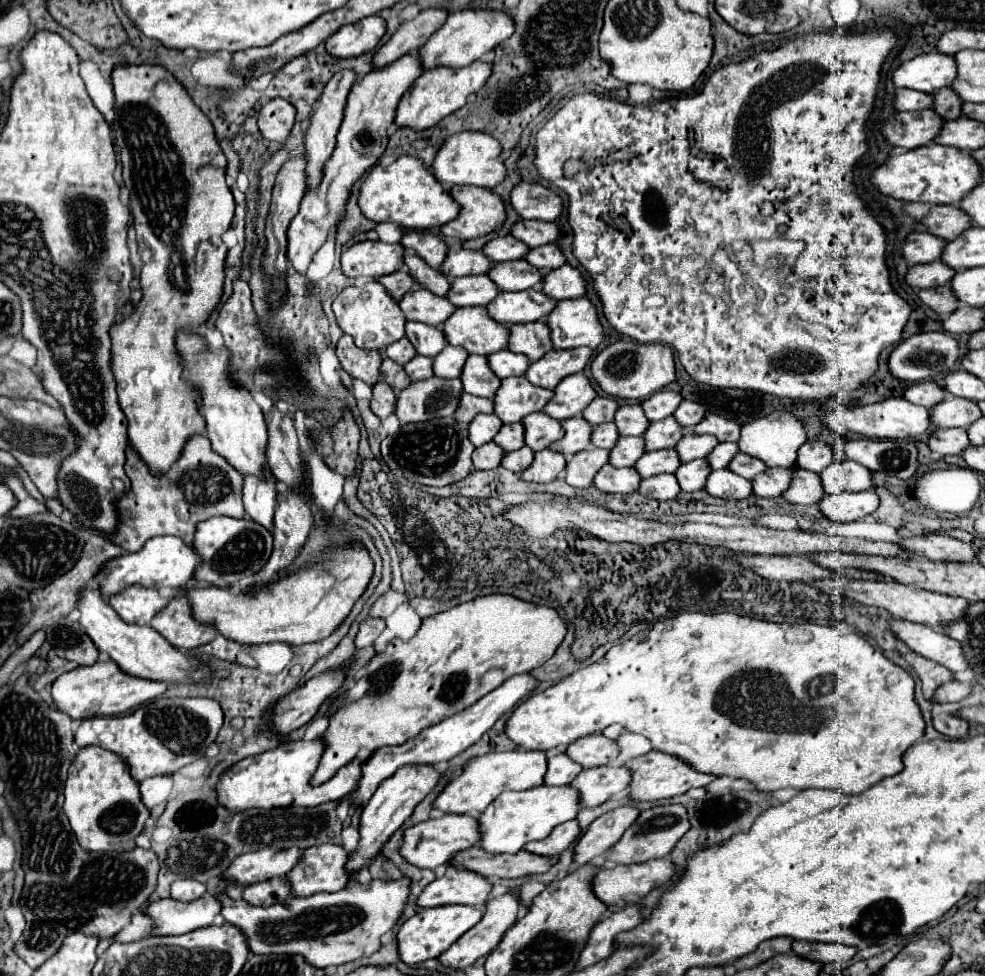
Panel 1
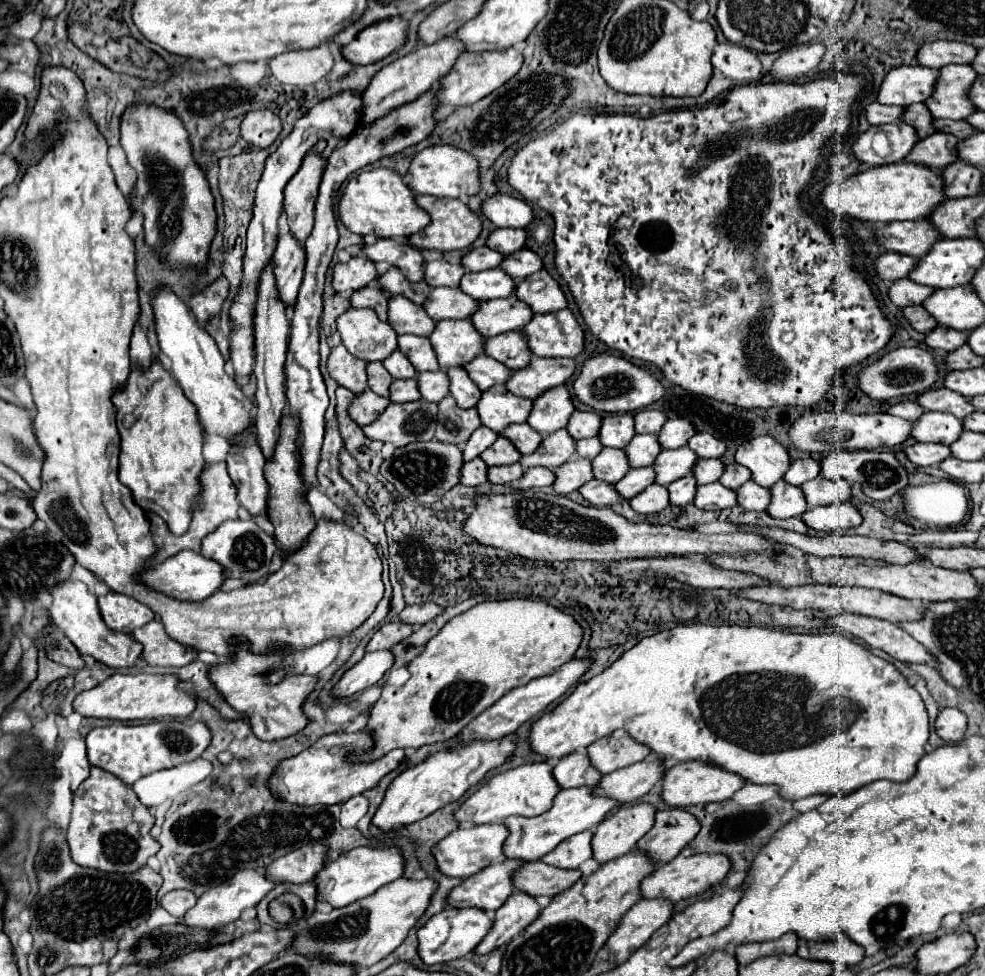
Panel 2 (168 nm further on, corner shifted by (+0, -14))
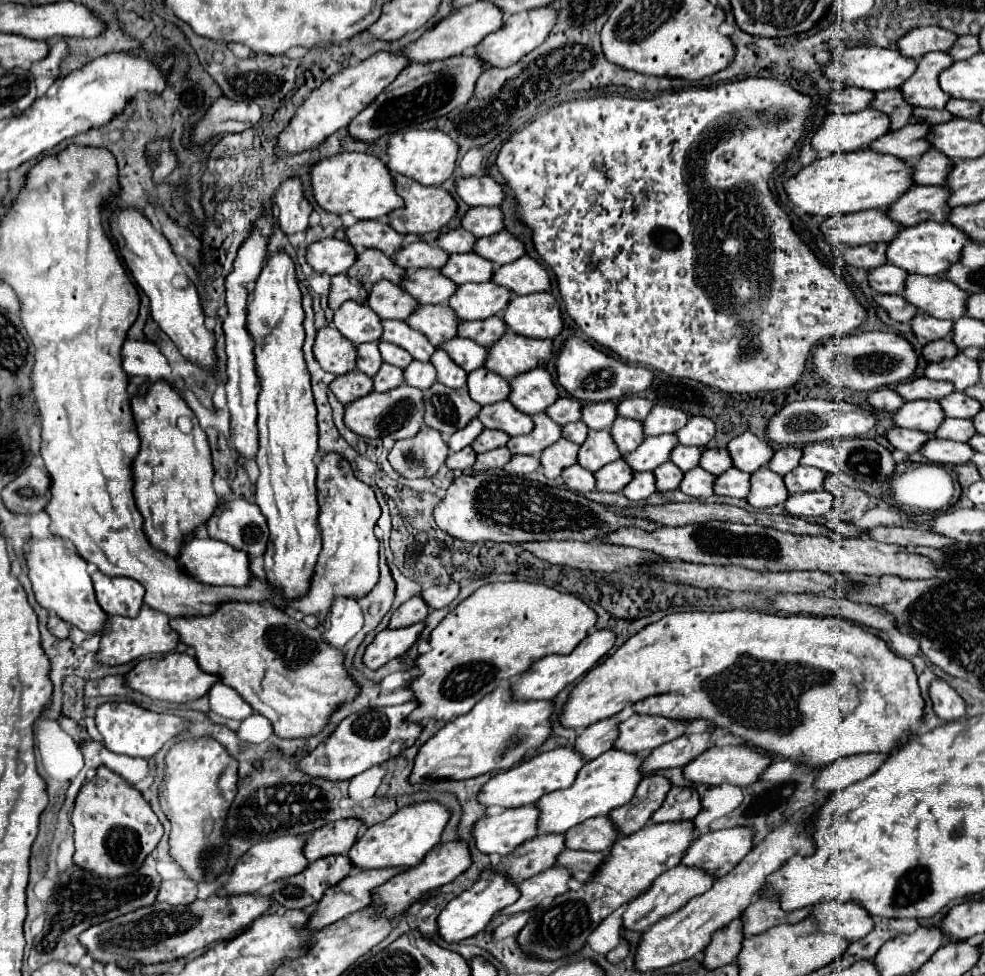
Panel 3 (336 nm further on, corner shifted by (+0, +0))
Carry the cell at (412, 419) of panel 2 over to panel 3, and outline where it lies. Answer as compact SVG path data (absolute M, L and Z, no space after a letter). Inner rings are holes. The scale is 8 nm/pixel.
M399 386L395 390L389 392L371 392L365 398L359 398L357 402L351 402L345 408L345 424L361 436L367 438L381 438L381 436L391 436L395 440L399 438L413 438L419 428L423 426L423 414L425 414L425 406L423 406L423 392L413 388L413 386Z

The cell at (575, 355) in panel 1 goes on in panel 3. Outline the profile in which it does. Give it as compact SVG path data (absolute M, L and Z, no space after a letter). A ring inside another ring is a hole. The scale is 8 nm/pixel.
M507 332L497 344L489 348L489 358L485 366L499 376L513 380L535 368L545 368L553 356L553 340L525 338Z

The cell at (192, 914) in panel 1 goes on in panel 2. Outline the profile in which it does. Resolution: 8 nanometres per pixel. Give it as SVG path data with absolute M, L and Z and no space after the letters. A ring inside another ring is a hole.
M243 870L237 872L235 876L231 876L229 880L225 880L225 884L213 886L209 888L199 900L197 906L191 908L183 920L183 924L187 926L197 926L197 928L205 928L205 930L217 930L223 928L229 922L235 922L243 910L247 908L255 908L259 904L259 900L273 890L273 880L269 880L265 876L265 870Z

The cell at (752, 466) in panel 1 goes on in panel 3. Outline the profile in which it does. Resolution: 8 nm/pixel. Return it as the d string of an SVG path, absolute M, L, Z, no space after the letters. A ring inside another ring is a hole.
M707 448L701 456L699 466L705 468L707 472L711 472L713 476L721 476L725 470L729 470L733 466L733 460L731 460L731 454L727 448Z

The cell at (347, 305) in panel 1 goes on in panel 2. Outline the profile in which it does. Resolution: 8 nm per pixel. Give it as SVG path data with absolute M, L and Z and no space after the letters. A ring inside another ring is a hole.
M361 308L361 310L347 310L337 318L337 332L341 334L341 344L357 358L365 362L375 362L375 360L385 360L391 352L397 350L397 334L393 328L385 322L381 322L373 310Z

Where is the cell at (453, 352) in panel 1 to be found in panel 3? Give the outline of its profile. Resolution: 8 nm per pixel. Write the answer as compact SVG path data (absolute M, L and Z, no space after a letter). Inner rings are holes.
M413 360L405 368L405 384L409 386L415 386L419 390L429 390L429 386L433 386L435 382L437 382L437 370L433 370L431 362Z

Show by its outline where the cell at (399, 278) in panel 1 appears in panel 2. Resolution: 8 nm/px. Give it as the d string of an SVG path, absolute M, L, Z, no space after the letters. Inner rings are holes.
M369 284L349 296L351 308L373 308L381 320L387 318L387 298L377 284Z

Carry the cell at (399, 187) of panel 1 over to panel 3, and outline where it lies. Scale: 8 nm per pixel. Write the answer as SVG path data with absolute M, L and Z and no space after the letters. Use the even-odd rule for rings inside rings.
M345 152L333 158L327 158L313 166L313 196L321 208L333 214L353 214L359 220L379 220L391 214L393 210L403 208L403 198L395 192L393 174L385 162L373 154Z

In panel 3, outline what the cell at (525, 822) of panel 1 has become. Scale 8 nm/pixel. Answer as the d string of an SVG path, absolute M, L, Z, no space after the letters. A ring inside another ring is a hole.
M615 748L587 762L569 788L555 790L553 794L545 794L545 798L541 798L535 804L535 808L539 810L537 830L541 834L549 834L549 832L565 834L569 828L581 824L587 818L607 816L617 806L623 806L633 798L633 792L643 778L639 774L639 766L641 766L641 758L637 754L625 754Z

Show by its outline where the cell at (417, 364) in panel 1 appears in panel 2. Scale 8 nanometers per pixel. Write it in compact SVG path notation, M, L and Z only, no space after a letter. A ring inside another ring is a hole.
M409 378L409 380L393 380L393 384L389 388L389 400L391 402L413 402L417 398L421 398L421 394L417 390L415 378Z

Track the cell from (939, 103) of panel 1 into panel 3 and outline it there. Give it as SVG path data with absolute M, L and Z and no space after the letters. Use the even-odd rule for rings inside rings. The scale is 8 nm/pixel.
M901 90L877 92L875 100L873 100L873 108L889 114L893 130L903 128L905 124L913 122L913 106L903 98Z

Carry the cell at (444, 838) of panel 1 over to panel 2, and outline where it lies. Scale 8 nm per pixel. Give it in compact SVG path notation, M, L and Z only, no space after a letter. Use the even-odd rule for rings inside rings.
M485 824L485 826L473 826L473 828L459 828L451 832L445 840L441 840L433 848L433 856L445 876L457 876L457 878L469 878L481 868L487 868L489 864L505 858L503 844L509 836L507 826L503 824Z

